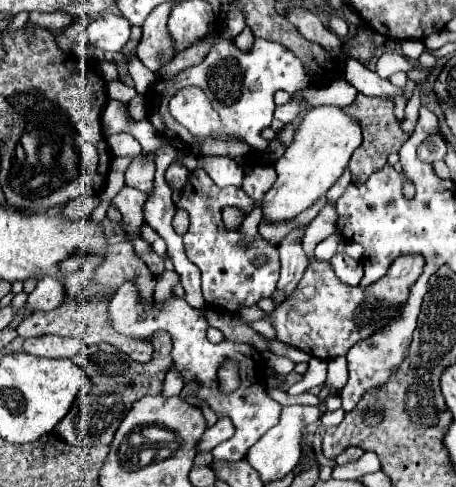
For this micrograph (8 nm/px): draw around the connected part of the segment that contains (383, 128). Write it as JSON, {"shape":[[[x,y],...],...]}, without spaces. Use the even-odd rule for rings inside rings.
{"shape":[[[358,94],[358,98],[350,106],[344,106],[342,110],[346,114],[352,114],[352,118],[356,118],[360,122],[362,136],[364,136],[362,144],[352,154],[350,164],[348,164],[348,170],[352,174],[352,184],[360,186],[368,180],[368,176],[372,172],[376,172],[378,168],[382,168],[386,164],[388,154],[400,150],[400,146],[408,140],[408,136],[400,130],[400,124],[394,116],[394,102],[388,102],[388,100],[382,100],[382,98],[368,98],[364,94]]]}

